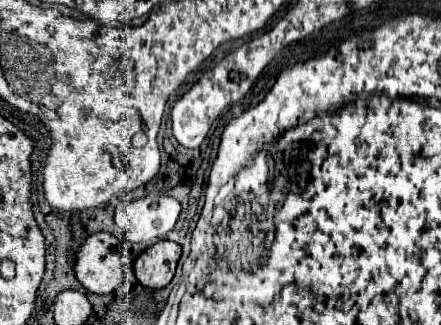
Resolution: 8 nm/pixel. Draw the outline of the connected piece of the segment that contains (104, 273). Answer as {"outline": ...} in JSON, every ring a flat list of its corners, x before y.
{"outline":[[93,233,79,249,75,275,79,283,95,295,113,293,123,283,123,245,111,233]]}

